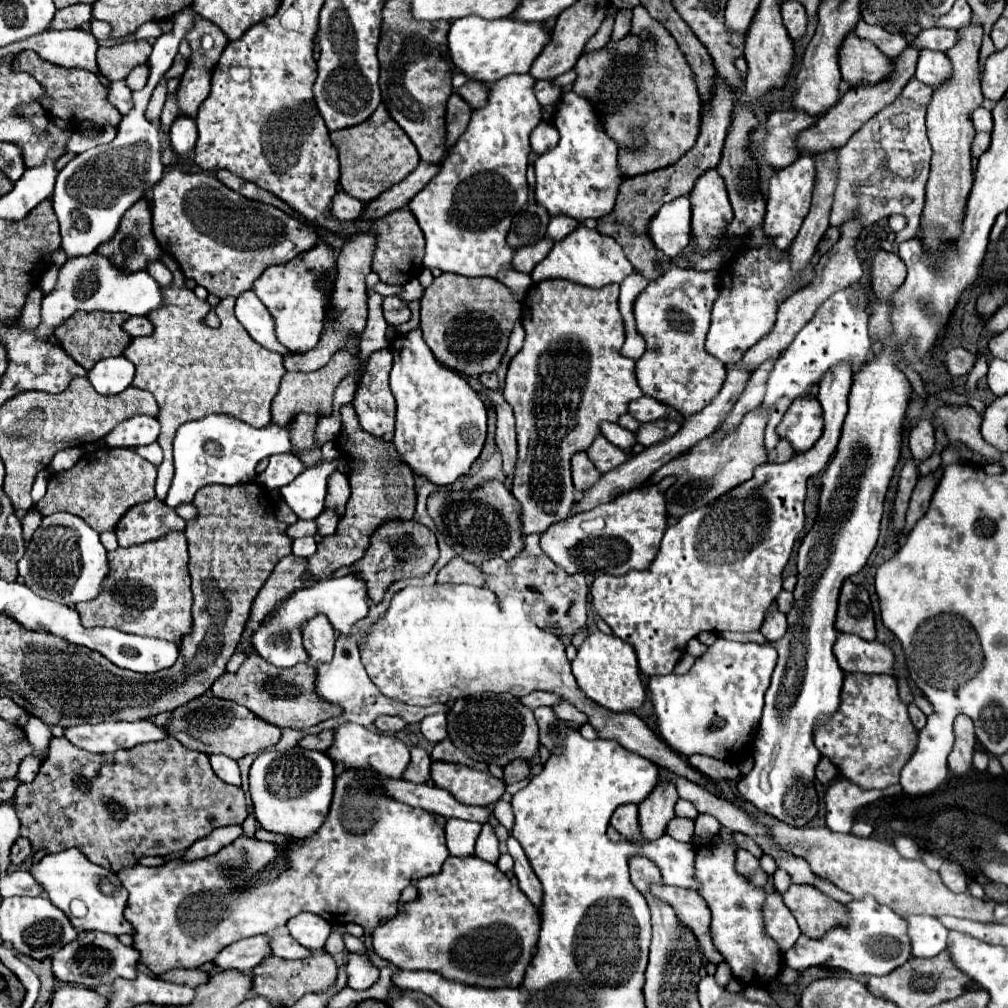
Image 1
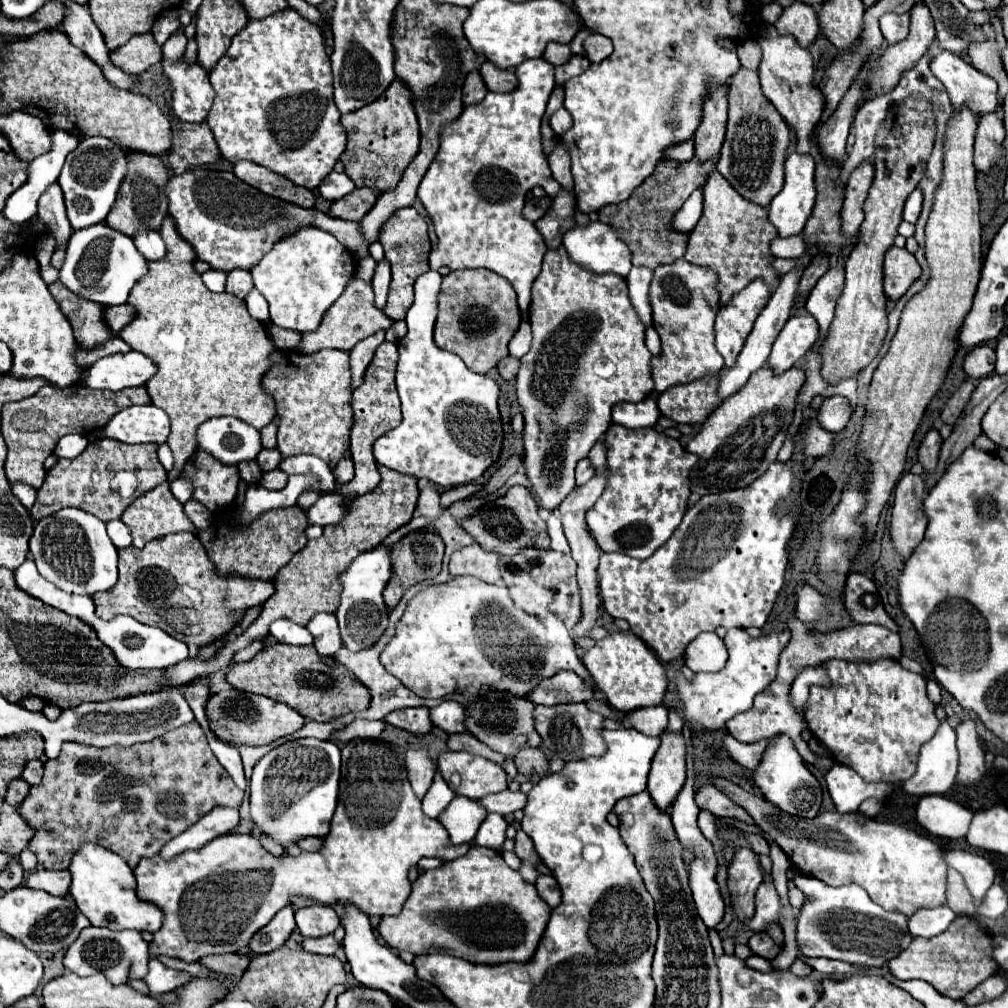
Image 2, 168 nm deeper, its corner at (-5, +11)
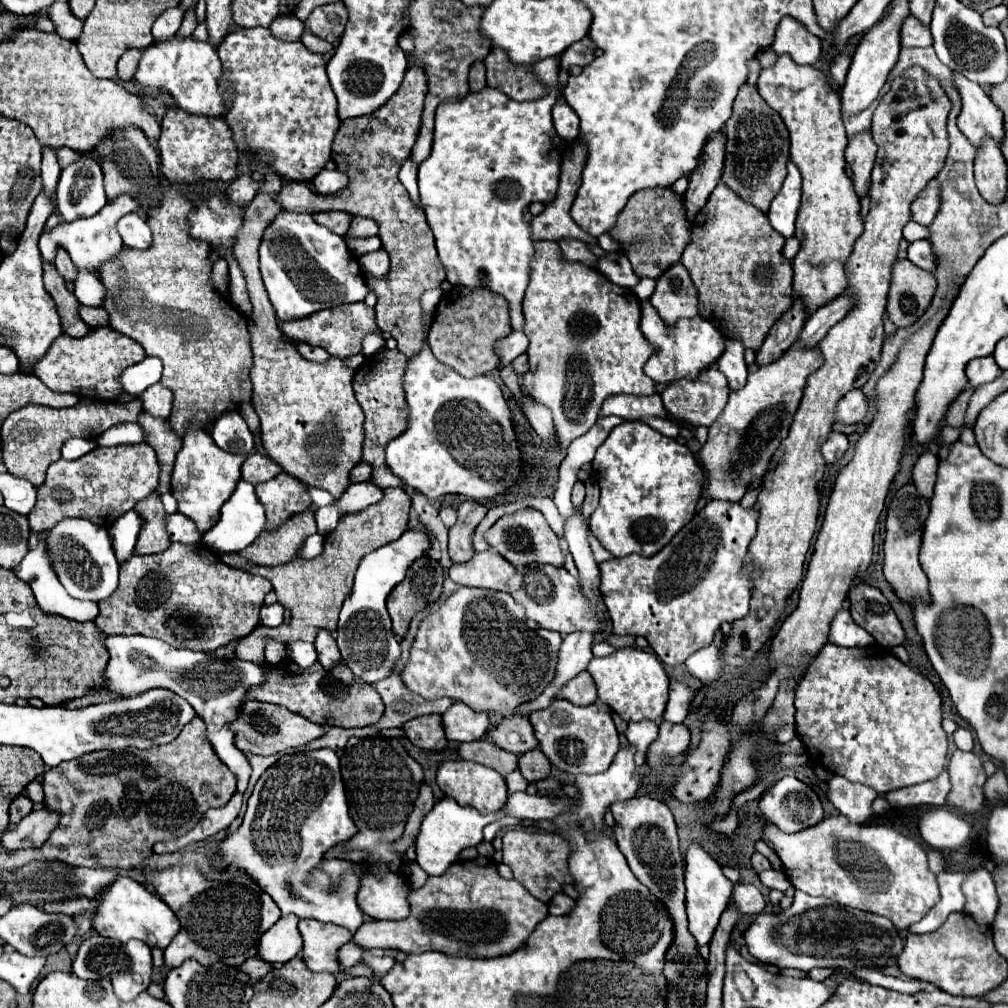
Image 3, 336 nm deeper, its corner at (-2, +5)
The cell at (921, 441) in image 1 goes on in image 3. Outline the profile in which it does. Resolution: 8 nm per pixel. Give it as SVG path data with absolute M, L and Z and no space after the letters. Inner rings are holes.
M930 451L922 453L918 463L914 465L914 485L924 499L930 499L934 493L936 469L938 469L938 457Z

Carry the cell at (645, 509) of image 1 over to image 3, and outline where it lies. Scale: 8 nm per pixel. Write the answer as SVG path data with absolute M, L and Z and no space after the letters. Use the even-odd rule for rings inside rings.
M628 421L614 427L608 439L598 447L592 469L594 479L600 485L600 505L590 517L590 531L614 557L626 557L632 553L648 557L664 549L670 539L694 517L696 503L704 489L704 471L692 451L686 445L658 433L644 421Z

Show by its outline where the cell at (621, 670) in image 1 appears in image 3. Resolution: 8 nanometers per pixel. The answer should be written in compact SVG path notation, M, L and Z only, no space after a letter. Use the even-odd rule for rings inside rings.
M618 649L608 657L594 657L588 665L588 673L596 681L598 699L616 711L624 721L660 721L668 703L668 675L660 659L654 653L642 649Z

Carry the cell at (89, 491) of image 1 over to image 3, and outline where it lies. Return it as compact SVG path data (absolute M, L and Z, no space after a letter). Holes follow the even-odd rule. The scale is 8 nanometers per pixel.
M136 443L136 445L96 447L92 453L84 455L76 461L60 459L60 461L50 465L44 485L38 487L38 501L36 501L34 509L30 511L30 529L36 531L36 533L44 533L44 531L52 529L52 525L56 525L56 523L60 523L62 519L68 519L68 517L88 519L94 525L110 529L112 523L120 515L130 511L140 499L154 493L156 487L158 487L158 463L156 463L156 453L150 445Z

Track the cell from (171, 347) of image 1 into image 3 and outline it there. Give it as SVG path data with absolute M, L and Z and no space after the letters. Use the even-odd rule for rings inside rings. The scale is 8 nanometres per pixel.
M172 187L162 189L162 199L146 215L146 223L152 231L152 245L148 249L122 249L112 261L100 265L100 281L106 289L106 299L102 307L108 311L110 327L118 333L124 333L138 341L146 355L156 355L164 363L162 385L172 389L174 403L172 415L168 417L172 429L182 437L184 425L192 423L198 429L206 427L210 421L216 421L226 411L234 411L242 401L250 397L252 385L248 371L252 367L252 349L248 321L238 313L226 299L212 287L212 269L210 261L212 249L206 241L190 237L188 215L194 203L180 191Z

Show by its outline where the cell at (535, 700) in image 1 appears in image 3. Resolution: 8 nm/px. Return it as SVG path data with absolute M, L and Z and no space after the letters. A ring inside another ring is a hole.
M582 671L580 675L576 675L568 685L564 685L564 689L560 691L560 697L564 699L572 699L574 703L582 703L582 705L588 705L588 703L594 703L598 697L596 697L596 687L594 687L594 679L588 671Z

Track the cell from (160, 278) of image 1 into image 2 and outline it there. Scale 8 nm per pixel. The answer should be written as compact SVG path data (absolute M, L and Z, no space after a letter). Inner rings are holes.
M139 231L139 235L135 235L133 241L135 241L135 247L143 253L147 261L159 261L167 255L165 241L155 231Z

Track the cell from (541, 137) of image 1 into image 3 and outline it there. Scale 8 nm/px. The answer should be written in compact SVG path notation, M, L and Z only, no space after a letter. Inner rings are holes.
M556 103L552 115L554 115L554 127L558 135L566 141L574 141L580 133L580 119L576 111L568 103Z

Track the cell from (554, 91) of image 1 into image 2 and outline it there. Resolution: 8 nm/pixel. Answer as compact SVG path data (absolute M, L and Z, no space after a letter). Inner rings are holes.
M581 29L575 37L573 37L573 41L571 41L571 45L573 45L573 57L563 65L563 67L555 67L555 83L561 87L565 81L569 81L569 79L573 79L573 77L577 77L577 75L581 75L591 63L589 63L589 59L583 55L583 47L581 47L581 43L585 41L585 37L589 37L592 31L587 29Z

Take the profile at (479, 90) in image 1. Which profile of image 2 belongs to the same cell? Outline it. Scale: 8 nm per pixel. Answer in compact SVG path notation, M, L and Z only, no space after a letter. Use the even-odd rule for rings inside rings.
M483 63L479 69L485 85L493 93L509 93L517 87L517 77L513 71L497 71L493 63Z

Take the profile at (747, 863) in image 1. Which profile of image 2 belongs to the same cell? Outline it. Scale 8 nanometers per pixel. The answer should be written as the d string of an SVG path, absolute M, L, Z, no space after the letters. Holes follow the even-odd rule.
M749 847L737 849L729 865L729 891L733 909L739 917L751 917L755 913L755 891L763 881L763 871L757 853Z

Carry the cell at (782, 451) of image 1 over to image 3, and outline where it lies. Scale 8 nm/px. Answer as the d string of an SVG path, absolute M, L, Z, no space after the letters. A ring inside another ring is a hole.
M832 433L828 441L822 445L822 455L826 463L836 463L848 449L848 439L844 433Z

